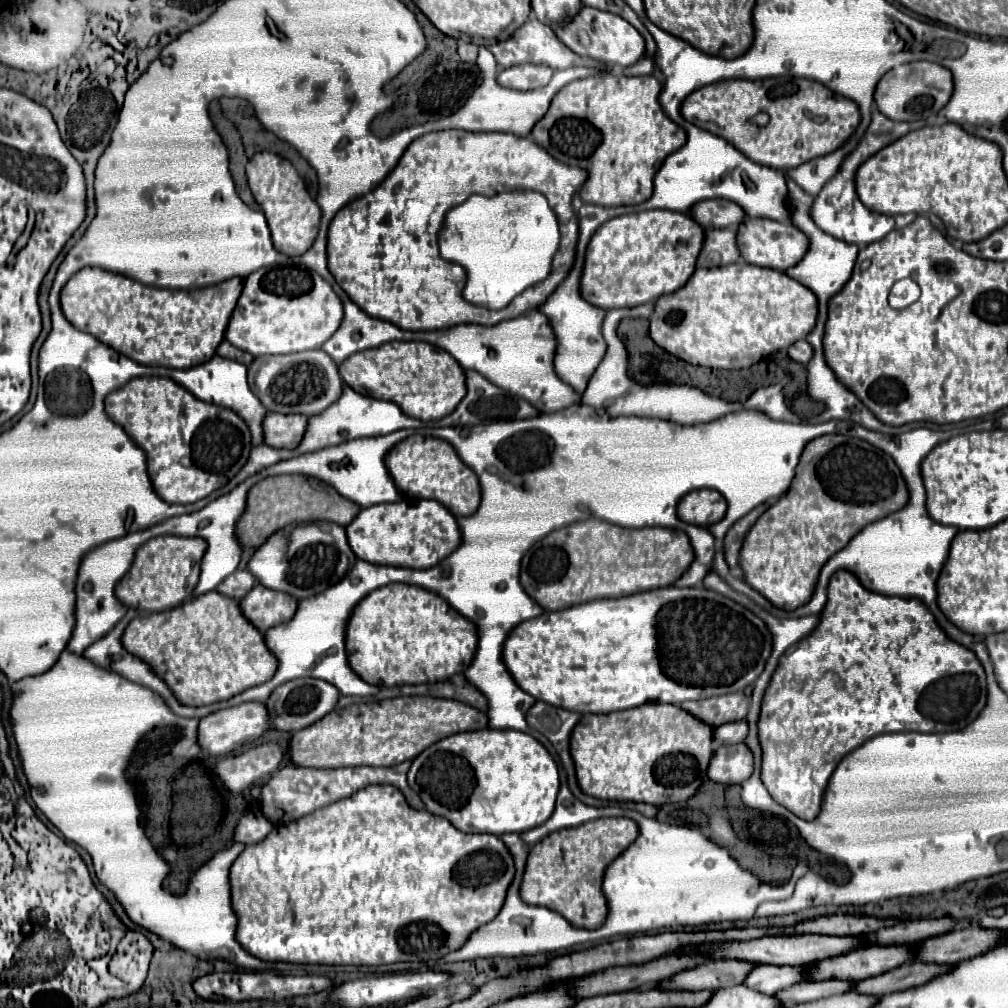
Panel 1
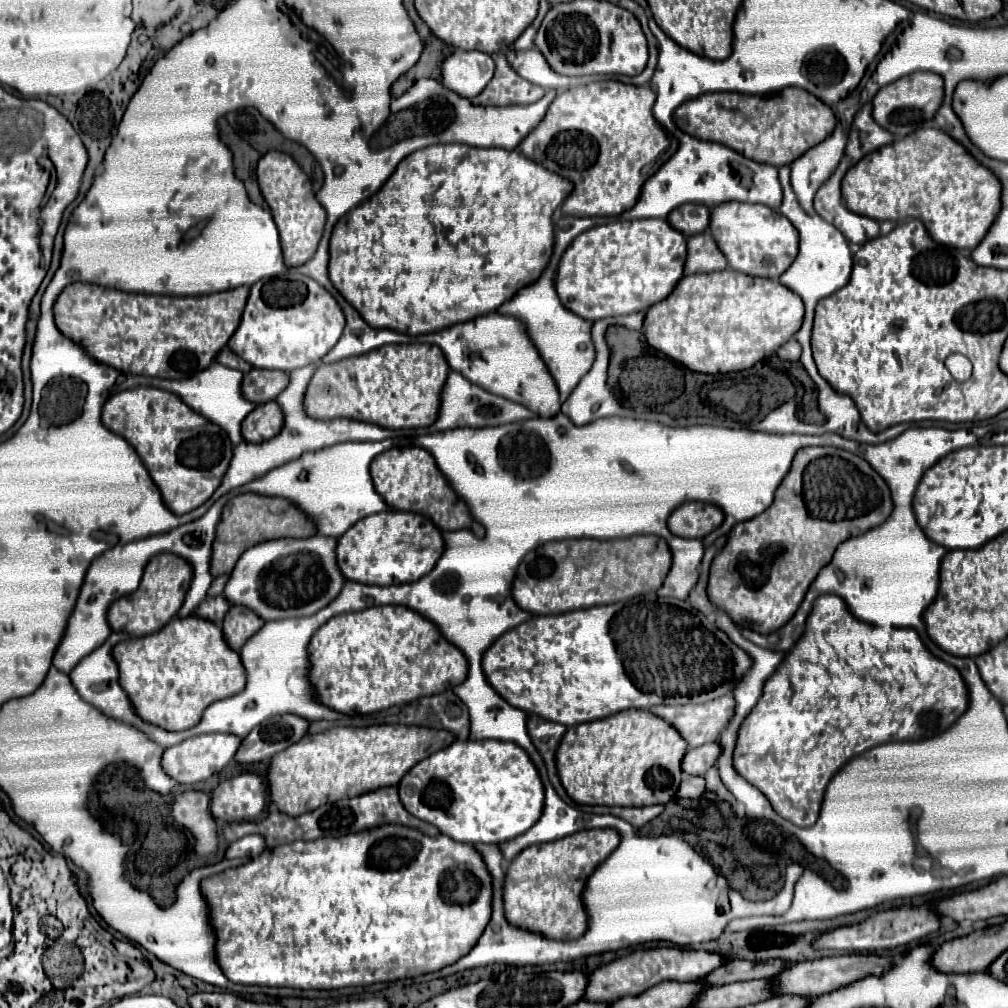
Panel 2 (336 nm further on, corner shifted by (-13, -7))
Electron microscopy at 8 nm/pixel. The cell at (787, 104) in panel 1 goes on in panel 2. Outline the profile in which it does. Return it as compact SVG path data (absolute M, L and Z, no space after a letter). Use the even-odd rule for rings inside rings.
M785 88L765 96L747 96L737 92L701 94L683 102L673 112L673 122L693 138L725 144L735 152L741 152L745 158L779 168L791 164L811 146L823 142L833 132L837 118L833 110L813 94L801 88Z

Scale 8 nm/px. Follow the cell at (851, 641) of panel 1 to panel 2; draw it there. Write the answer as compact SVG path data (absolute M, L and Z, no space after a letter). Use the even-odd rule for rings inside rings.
M823 594L813 602L811 614L807 618L805 624L805 632L803 636L795 642L795 646L785 654L783 662L777 666L777 670L773 672L773 676L769 676L769 680L765 682L765 692L761 696L761 700L755 704L753 712L749 712L749 716L743 720L739 734L737 734L737 744L735 744L735 754L733 754L733 768L737 770L737 774L741 774L749 784L753 784L755 788L759 788L765 798L771 802L773 810L783 816L785 820L793 822L795 826L807 828L813 826L819 818L819 808L823 802L823 794L825 794L825 786L827 782L837 774L837 770L851 760L853 756L859 756L861 752L885 744L885 742L901 742L901 740L923 740L923 738L931 738L939 732L945 732L945 728L949 728L969 706L969 696L967 696L967 688L965 682L959 674L957 668L941 662L939 658L935 658L919 640L917 632L911 628L875 628L871 624L865 624L861 620L857 620L845 606L845 602L839 596L833 594Z

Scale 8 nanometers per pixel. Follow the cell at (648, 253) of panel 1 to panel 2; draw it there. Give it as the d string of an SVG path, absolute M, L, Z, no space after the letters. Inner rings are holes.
M621 220L603 226L595 226L583 234L579 234L569 248L563 252L557 276L555 290L561 304L573 314L595 322L609 316L623 316L629 312L645 312L655 302L669 296L679 278L683 276L685 264L685 236L671 228L665 220Z

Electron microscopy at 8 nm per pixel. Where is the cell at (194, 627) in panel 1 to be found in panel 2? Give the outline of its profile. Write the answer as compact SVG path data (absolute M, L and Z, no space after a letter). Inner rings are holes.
M197 616L175 618L159 632L153 632L139 640L119 642L113 648L113 658L119 666L119 684L127 692L137 716L145 722L173 732L193 728L209 704L239 694L245 688L245 668L239 660L239 654L227 646L221 628Z

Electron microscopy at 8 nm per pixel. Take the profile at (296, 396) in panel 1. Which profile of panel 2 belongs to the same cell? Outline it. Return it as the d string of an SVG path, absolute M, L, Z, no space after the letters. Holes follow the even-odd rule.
M251 368L251 372L247 372L243 376L241 392L243 392L243 396L249 402L253 402L253 404L265 404L265 402L275 400L277 394L283 392L287 384L289 384L287 372Z

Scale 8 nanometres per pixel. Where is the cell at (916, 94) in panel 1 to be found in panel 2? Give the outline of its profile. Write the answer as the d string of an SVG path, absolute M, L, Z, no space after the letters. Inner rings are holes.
M913 72L887 86L883 86L873 98L873 118L875 122L891 132L895 138L903 138L919 128L935 126L933 116L943 100L943 80L933 72Z

